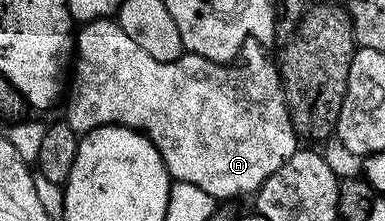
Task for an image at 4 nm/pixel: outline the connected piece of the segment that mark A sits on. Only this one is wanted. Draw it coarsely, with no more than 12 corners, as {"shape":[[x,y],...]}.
{"shape":[[75,34],[64,121],[126,126],[170,179],[252,195],[299,148],[278,63]]}

